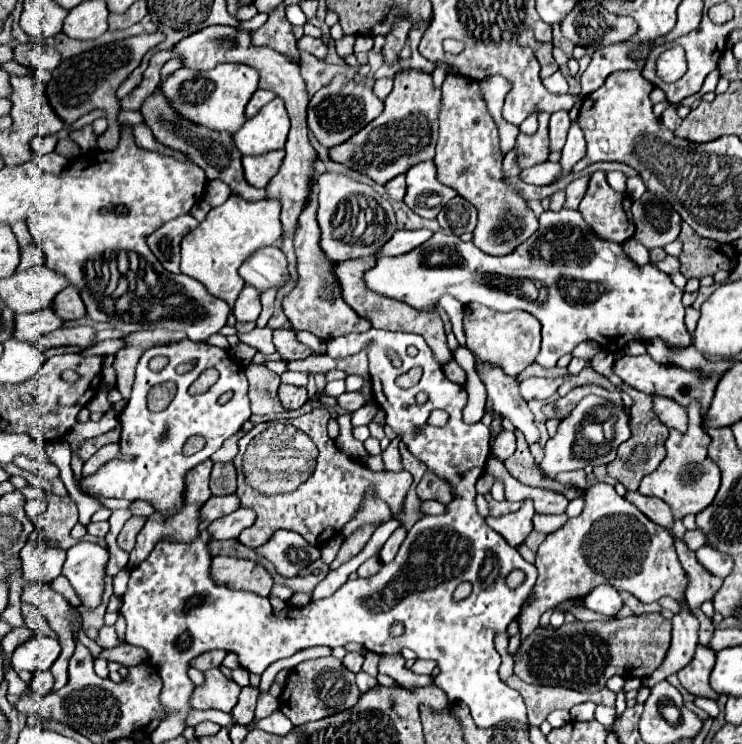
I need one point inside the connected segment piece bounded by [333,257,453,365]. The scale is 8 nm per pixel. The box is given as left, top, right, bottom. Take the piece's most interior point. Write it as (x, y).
(384, 313)

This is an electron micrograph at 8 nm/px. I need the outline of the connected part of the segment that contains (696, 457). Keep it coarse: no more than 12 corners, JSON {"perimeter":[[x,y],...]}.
{"perimeter":[[701,403],[687,433],[669,429],[665,459],[641,481],[675,519],[715,499],[721,471],[707,455]]}

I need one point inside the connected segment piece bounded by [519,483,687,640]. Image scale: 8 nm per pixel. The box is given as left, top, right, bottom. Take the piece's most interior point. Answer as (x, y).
(612, 542)

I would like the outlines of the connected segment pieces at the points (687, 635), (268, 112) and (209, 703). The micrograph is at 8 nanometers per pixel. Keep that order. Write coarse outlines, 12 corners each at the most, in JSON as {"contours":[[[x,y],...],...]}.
{"contours":[[[683,601],[667,657],[643,685],[667,679],[695,653],[699,621]],[[279,97],[233,135],[241,155],[283,149],[289,117]],[[219,669],[205,671],[195,709],[231,711],[241,687]]]}

